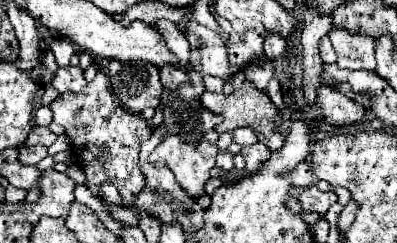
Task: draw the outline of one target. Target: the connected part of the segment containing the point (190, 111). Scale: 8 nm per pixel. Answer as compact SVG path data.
M195 70L187 72L189 82L177 86L175 90L163 90L161 106L163 106L163 126L167 130L161 144L149 154L149 162L163 162L175 174L177 182L193 196L199 198L205 194L203 186L209 180L209 170L215 166L217 148L217 126L223 122L223 116L211 114L203 104L199 104L199 96L205 92L203 78L195 74Z

